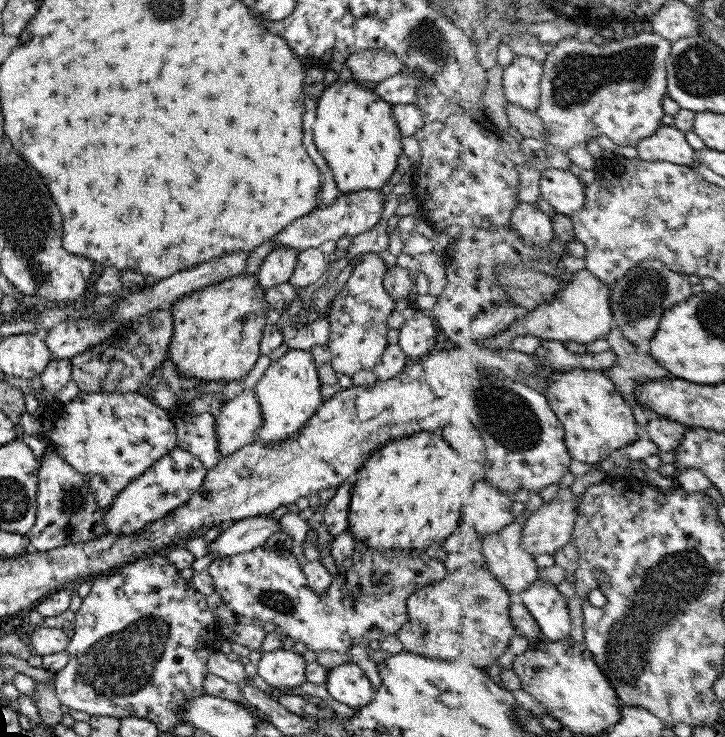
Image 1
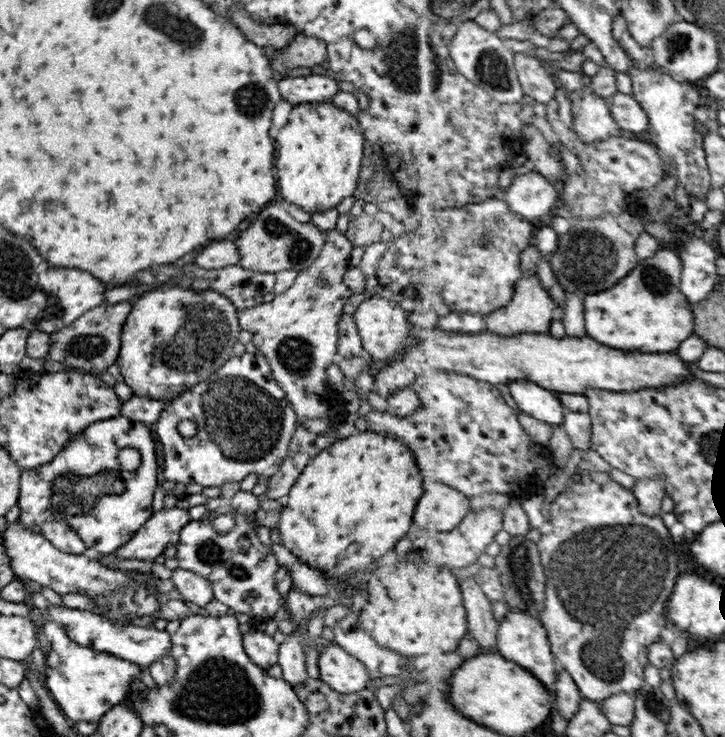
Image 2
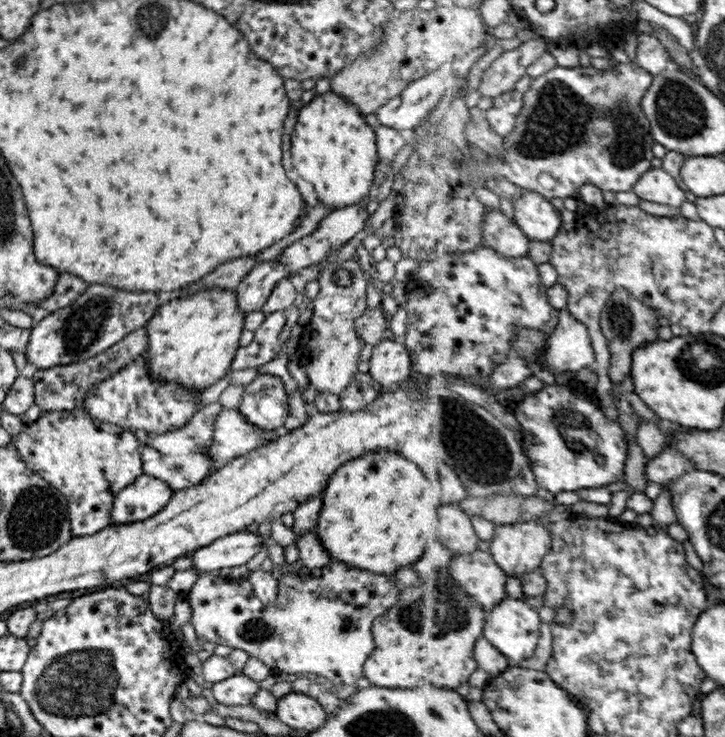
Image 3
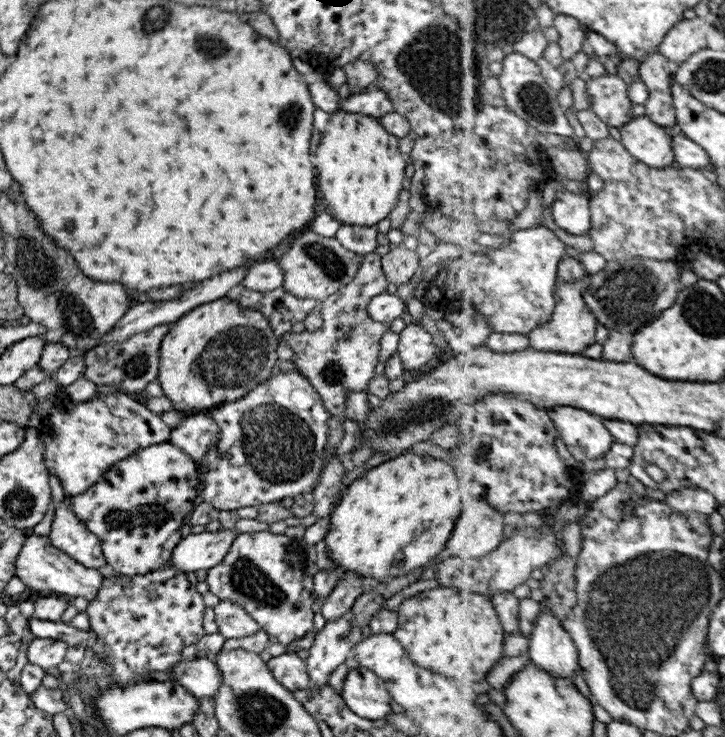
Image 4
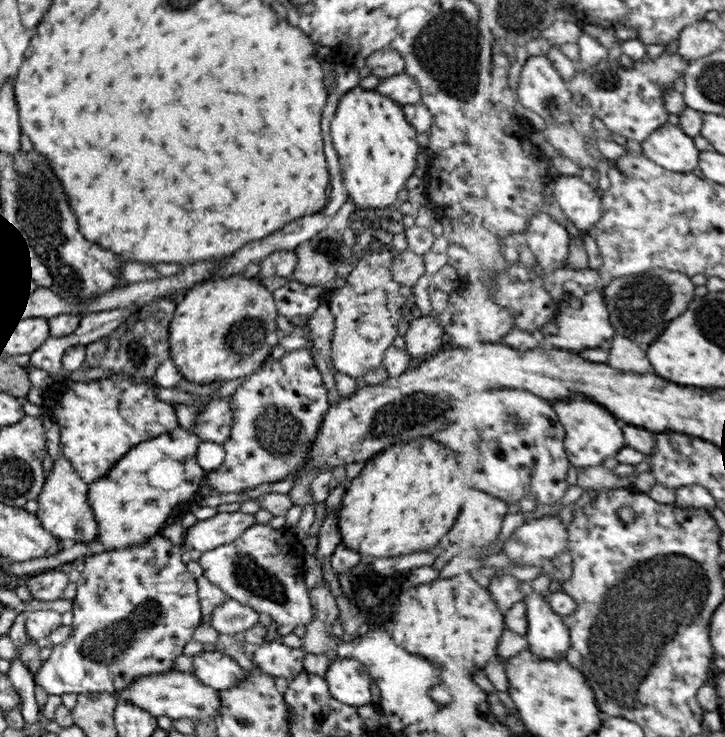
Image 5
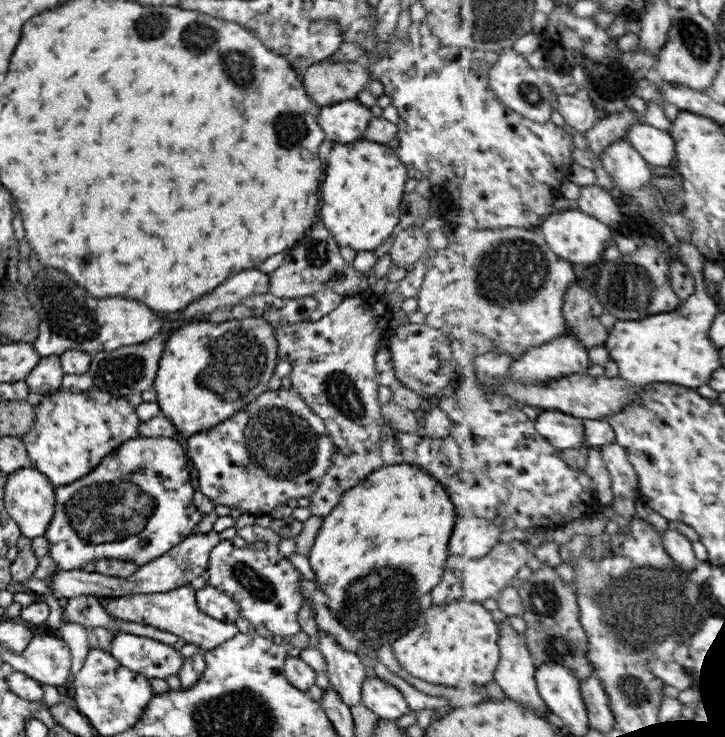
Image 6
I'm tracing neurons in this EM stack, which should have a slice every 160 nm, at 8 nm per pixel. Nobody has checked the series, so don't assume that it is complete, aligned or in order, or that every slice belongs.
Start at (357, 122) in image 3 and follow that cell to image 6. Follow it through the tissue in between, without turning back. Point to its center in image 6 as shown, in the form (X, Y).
(362, 182)

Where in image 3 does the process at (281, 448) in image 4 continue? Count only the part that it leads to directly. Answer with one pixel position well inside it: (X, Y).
(263, 404)

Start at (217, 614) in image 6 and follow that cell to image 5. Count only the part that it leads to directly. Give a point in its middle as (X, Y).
(231, 618)

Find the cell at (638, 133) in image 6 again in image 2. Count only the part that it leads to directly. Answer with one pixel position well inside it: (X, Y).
(630, 115)

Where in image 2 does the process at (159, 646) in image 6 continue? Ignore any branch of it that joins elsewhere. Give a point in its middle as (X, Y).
(142, 646)

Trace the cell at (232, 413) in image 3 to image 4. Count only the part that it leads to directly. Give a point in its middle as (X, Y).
(195, 435)

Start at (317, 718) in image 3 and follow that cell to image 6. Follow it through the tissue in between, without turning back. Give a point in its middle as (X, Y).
(386, 702)

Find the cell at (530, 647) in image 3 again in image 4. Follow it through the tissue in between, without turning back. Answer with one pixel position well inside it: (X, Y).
(552, 649)

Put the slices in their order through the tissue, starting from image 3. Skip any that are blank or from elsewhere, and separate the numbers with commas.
3, 1, 5, 4, 2, 6

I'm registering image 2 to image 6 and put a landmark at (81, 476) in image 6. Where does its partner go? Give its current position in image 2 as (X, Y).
(45, 455)

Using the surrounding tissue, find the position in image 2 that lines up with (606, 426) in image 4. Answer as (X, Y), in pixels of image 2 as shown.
(569, 396)

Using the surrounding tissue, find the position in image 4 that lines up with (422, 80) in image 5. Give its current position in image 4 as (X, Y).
(404, 85)

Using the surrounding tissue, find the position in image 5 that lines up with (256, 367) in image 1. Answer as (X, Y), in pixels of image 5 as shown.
(261, 355)

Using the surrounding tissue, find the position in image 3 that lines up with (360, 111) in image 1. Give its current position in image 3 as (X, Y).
(339, 140)

